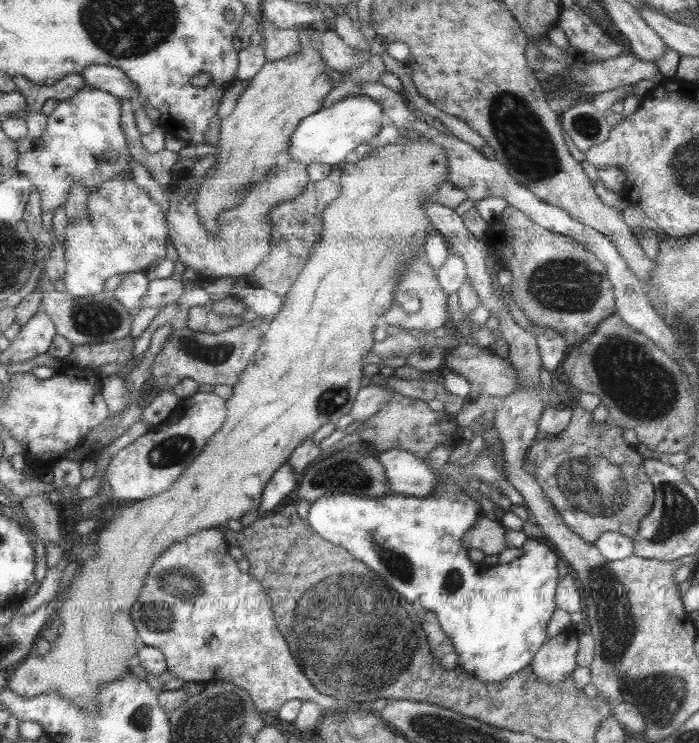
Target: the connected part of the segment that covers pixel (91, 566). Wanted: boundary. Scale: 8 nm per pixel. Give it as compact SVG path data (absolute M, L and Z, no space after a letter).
M403 134L397 145L377 147L371 154L365 154L365 158L343 163L338 169L339 197L323 210L319 240L282 297L279 310L262 330L258 350L231 386L231 395L225 400L223 424L207 438L199 454L181 470L165 492L112 512L112 518L97 535L94 556L79 564L78 574L54 616L57 638L49 643L49 652L43 656L28 655L11 668L4 689L23 698L56 692L85 711L95 711L96 688L131 672L129 662L141 646L128 611L141 591L151 562L163 550L176 544L177 538L186 538L195 530L220 529L226 526L227 520L238 521L249 510L257 510L263 487L273 472L288 460L291 451L309 439L323 423L335 423L340 416L349 413L361 388L365 358L374 344L373 328L394 302L393 286L399 270L403 262L424 252L423 243L429 229L435 231L423 213L422 200L434 196L437 187L447 180L447 156L427 138L414 135L414 140L409 140Z

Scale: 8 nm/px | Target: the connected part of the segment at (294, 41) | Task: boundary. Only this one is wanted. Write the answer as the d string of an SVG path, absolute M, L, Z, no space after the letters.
M259 15L259 33L263 40L263 60L274 62L288 58L295 51L299 51L300 34L291 28L275 28L273 22L269 24L262 15Z

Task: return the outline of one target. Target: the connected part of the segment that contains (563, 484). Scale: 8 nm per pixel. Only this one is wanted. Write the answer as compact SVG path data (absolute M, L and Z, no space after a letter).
M575 402L570 408L571 420L555 438L540 439L527 449L525 460L534 464L534 473L531 474L564 525L584 542L593 545L603 532L617 532L632 540L637 534L639 521L649 512L654 499L653 485L642 467L644 457L630 444L625 444L621 427L611 424L600 428L599 423L591 420L591 412Z

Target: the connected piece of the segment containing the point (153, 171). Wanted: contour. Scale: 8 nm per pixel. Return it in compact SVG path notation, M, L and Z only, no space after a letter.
M118 100L120 105L120 127L125 132L124 140L126 148L133 160L145 166L153 179L163 188L170 175L171 166L180 159L177 152L161 150L156 153L150 153L143 149L140 142L140 134L136 129L134 122L134 111L132 110L130 100Z

